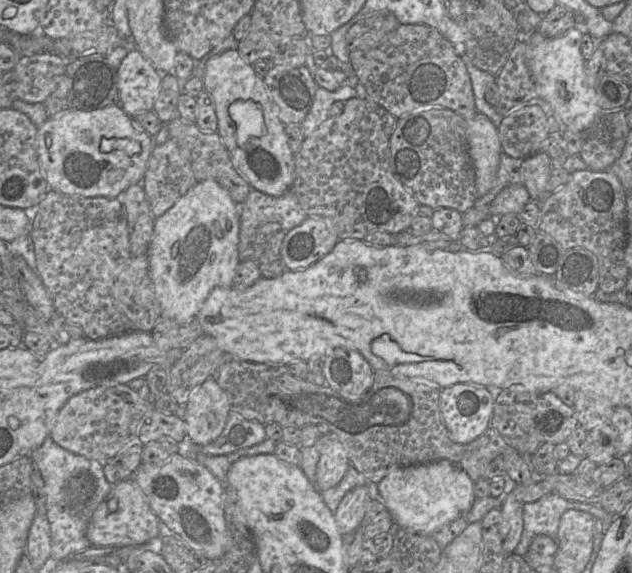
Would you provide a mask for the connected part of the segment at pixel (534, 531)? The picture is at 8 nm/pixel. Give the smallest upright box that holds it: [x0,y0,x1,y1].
[512,492,614,557]

